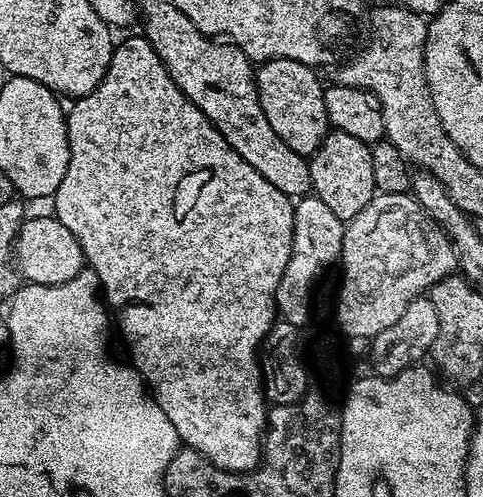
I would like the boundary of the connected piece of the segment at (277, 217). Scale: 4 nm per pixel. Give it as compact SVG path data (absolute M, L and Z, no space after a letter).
M144 34L129 35L122 43L120 40L114 46L111 65L107 65L103 81L99 81L94 91L80 96L74 103L77 104L68 108L65 120L69 134L67 173L63 181L59 181L59 189L51 196L52 214L63 221L63 225L71 229L75 241L79 241L88 270L97 275L104 302L113 311L121 307L123 327L119 330L119 335L125 338L125 343L129 346L127 355L139 365L139 373L147 377L147 385L153 391L159 407L168 411L168 420L175 427L178 440L188 450L198 451L220 471L254 471L261 462L267 426L267 400L259 359L253 354L260 343L262 346L275 323L273 315L275 316L277 286L291 257L294 200L279 193L279 189L275 189L271 181L255 173L255 169L247 165L247 161L243 161L243 157L239 157L235 149L231 149L231 145L217 132L213 122L177 88L163 61L159 61L159 53L155 53Z

